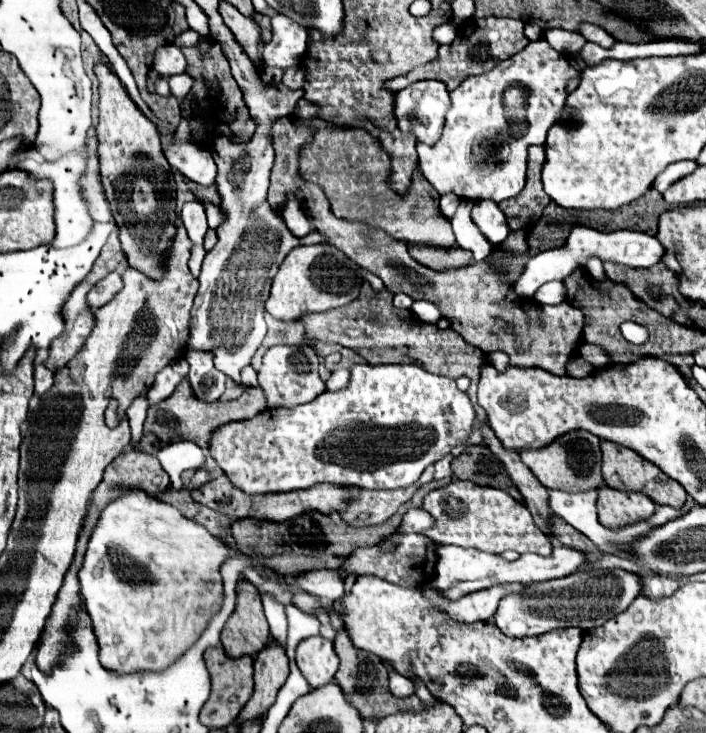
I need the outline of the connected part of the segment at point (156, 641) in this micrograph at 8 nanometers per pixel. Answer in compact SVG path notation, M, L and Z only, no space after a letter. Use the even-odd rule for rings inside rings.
M128 490L122 496L118 496L116 500L112 500L104 510L102 516L90 536L88 542L88 550L84 556L84 566L80 570L80 586L82 586L82 596L84 596L84 606L88 616L92 618L92 630L98 638L98 648L100 648L100 662L106 670L112 670L114 674L134 674L134 672L162 672L168 666L174 664L176 658L180 658L198 638L200 634L206 630L206 626L210 624L210 618L222 608L222 598L224 598L224 590L222 590L222 576L220 576L220 566L226 562L226 558L234 556L234 552L216 536L212 536L202 524L188 520L178 508L174 508L172 504L160 502L158 498L148 496L142 490ZM206 582L214 582L214 586L210 590L206 590Z

